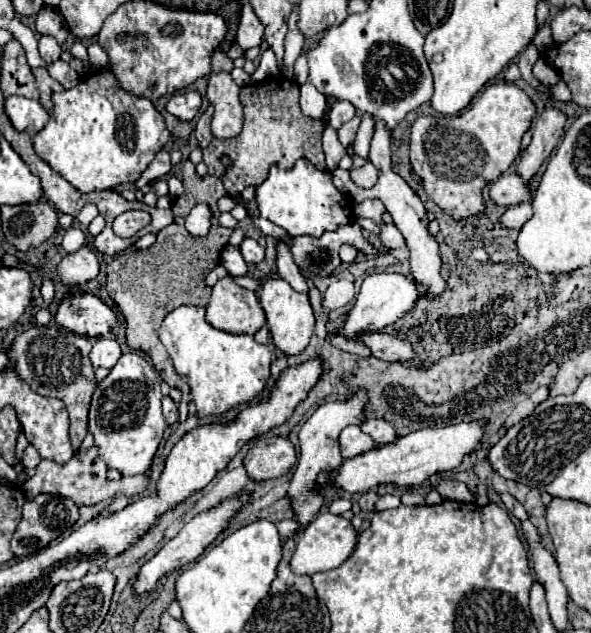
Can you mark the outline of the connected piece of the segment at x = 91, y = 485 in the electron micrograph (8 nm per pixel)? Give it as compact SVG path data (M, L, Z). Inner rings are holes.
M90 448L82 456L74 456L68 464L60 466L52 460L42 460L36 466L36 474L28 478L22 486L26 498L36 498L38 494L58 494L64 498L70 498L76 506L92 506L102 500L112 498L114 494L124 494L124 496L136 496L142 494L148 488L148 478L144 474L140 476L128 476L128 480L106 480L106 464L98 458L96 448Z

